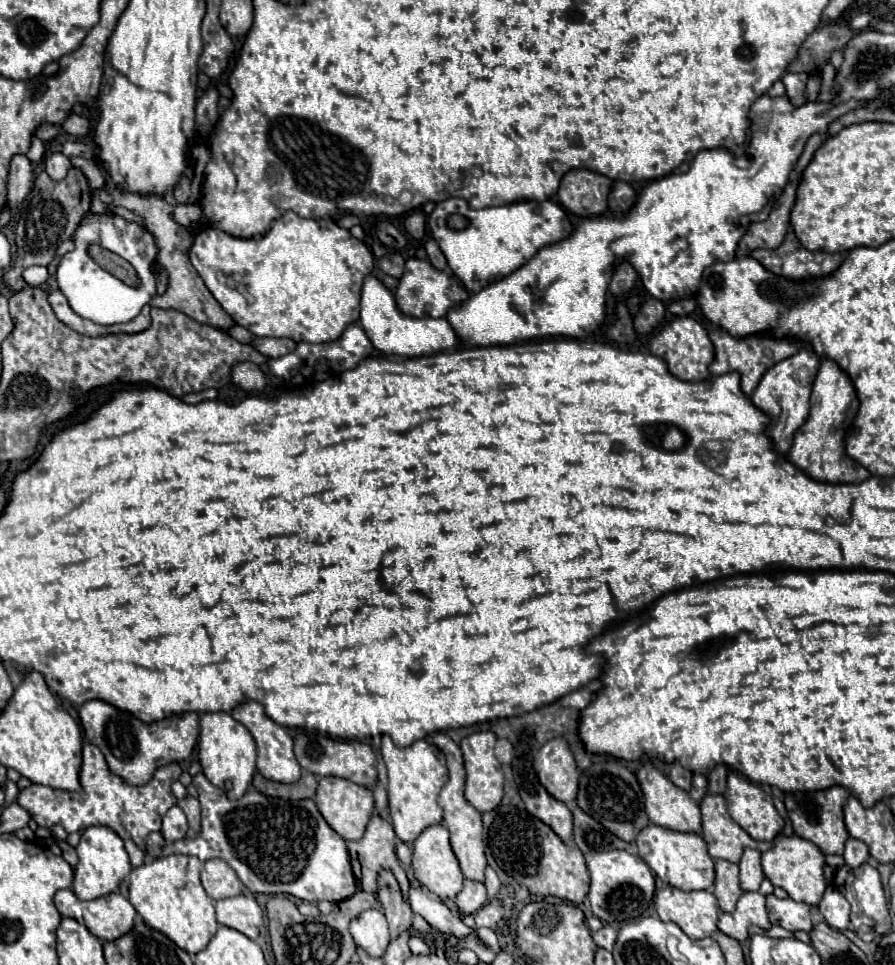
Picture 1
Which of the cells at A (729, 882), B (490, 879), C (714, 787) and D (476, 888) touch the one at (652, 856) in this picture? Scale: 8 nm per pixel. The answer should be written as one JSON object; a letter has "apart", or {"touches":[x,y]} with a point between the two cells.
{"A":{"touches":[714,874]},"B":"apart","C":"apart","D":"apart"}

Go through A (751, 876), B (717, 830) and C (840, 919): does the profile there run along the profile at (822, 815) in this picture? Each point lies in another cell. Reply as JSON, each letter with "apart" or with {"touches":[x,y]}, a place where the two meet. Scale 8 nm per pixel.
{"A":"apart","B":"apart","C":"apart"}

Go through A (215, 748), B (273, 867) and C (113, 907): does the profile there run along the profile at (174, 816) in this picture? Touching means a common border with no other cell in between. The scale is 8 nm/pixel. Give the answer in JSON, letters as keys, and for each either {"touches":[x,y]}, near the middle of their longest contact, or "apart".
{"A":"apart","B":{"touches":[175,841]},"C":"apart"}

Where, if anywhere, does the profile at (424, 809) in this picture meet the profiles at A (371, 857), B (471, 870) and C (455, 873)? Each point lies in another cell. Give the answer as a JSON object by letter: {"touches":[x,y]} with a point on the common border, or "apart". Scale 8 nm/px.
{"A":{"touches":[393,828]},"B":{"touches":[445,783]},"C":{"touches":[423,830]}}

